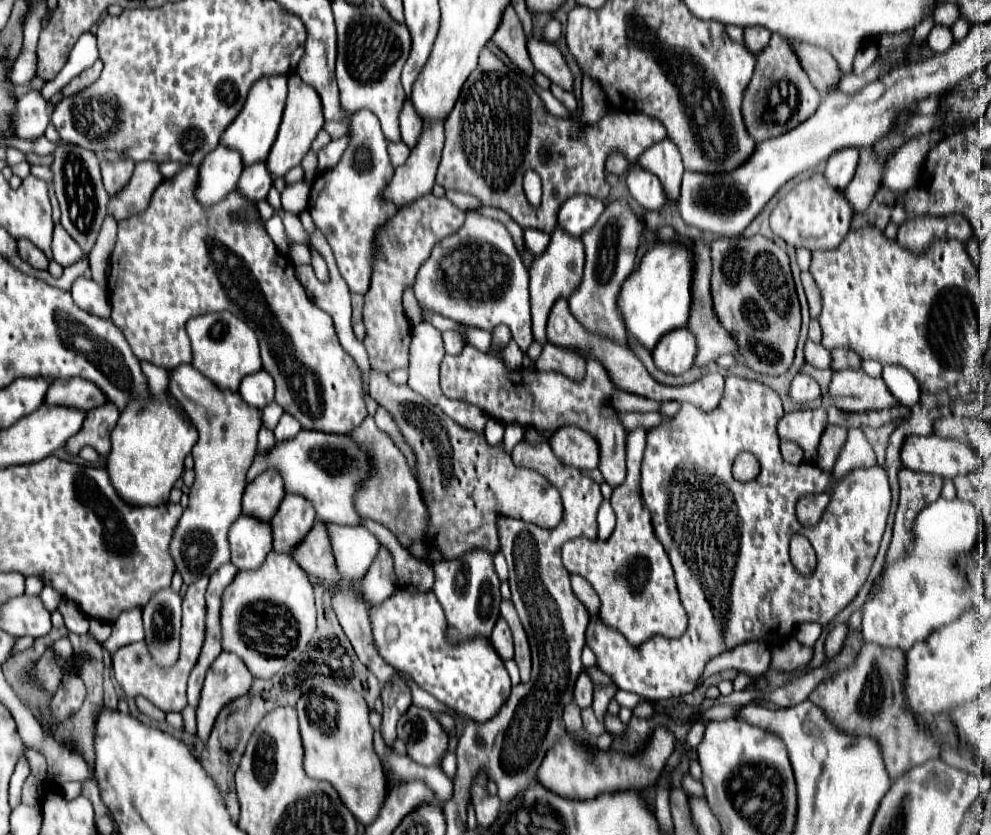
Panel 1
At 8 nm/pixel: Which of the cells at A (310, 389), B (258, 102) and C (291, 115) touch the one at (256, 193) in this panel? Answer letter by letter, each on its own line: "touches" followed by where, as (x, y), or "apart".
A: touches (244, 196)
B: touches (255, 162)
C: touches (269, 171)

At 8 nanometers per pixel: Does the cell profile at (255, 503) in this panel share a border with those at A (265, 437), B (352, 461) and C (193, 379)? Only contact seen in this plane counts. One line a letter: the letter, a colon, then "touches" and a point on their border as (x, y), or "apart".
A: apart
B: touches (276, 472)
C: touches (242, 498)

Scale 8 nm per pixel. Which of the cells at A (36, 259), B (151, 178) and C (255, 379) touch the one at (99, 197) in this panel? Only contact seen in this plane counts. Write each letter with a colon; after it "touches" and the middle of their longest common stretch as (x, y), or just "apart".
A: apart
B: touches (106, 205)
C: apart

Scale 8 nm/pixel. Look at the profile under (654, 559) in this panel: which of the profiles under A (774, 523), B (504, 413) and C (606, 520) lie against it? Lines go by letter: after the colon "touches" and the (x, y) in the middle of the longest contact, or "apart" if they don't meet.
A: touches (652, 525)
B: touches (625, 461)
C: touches (614, 523)

